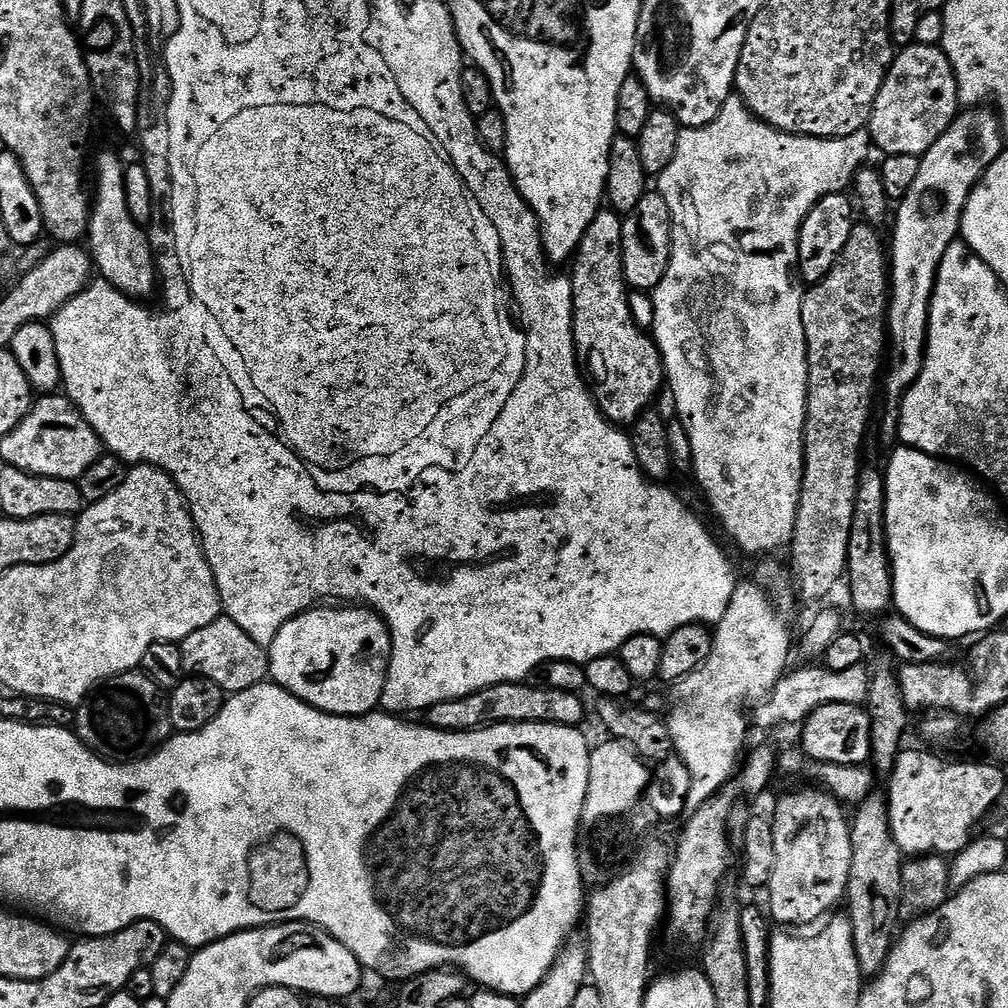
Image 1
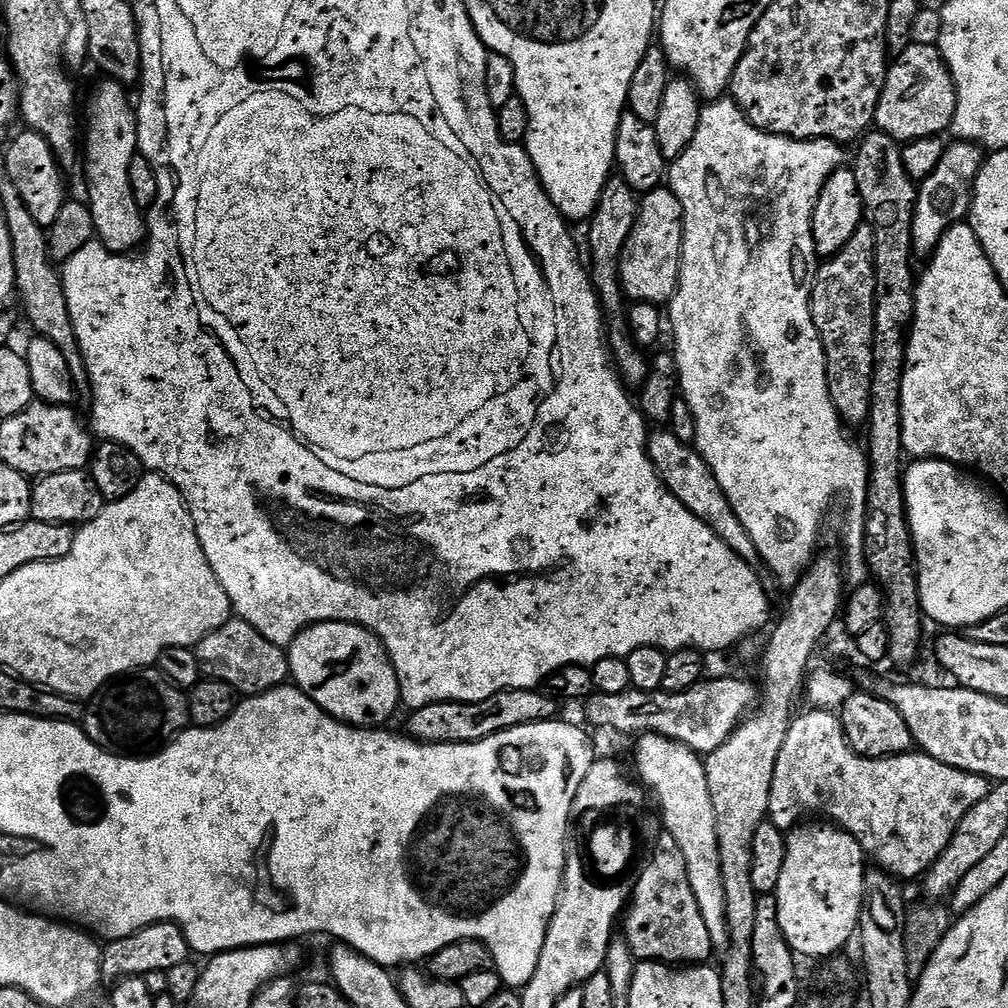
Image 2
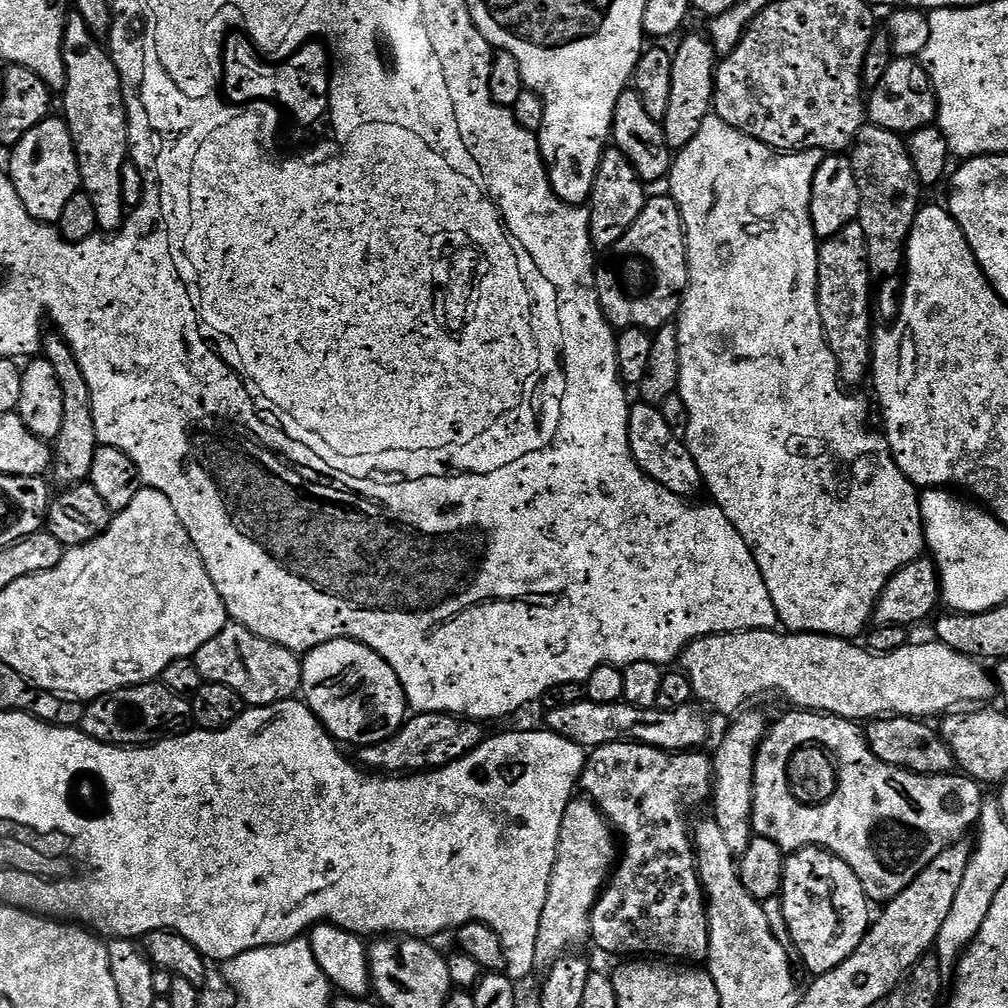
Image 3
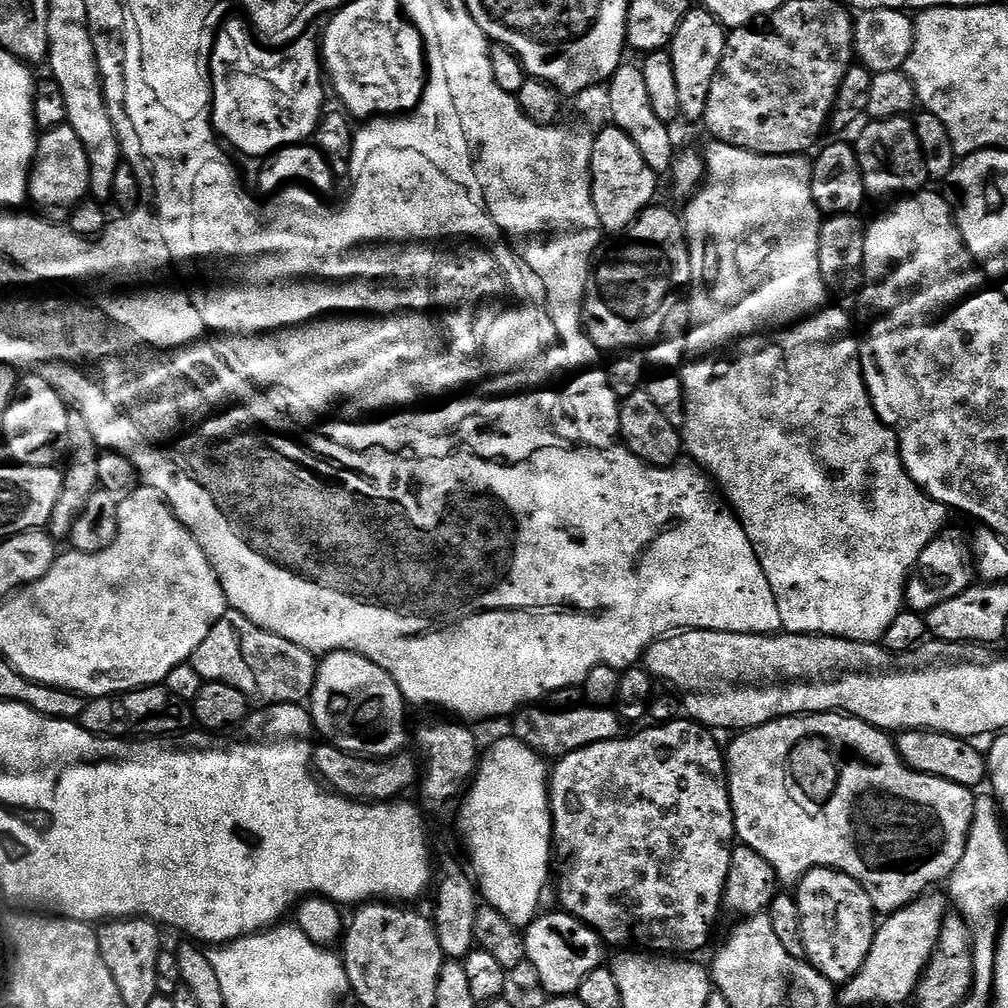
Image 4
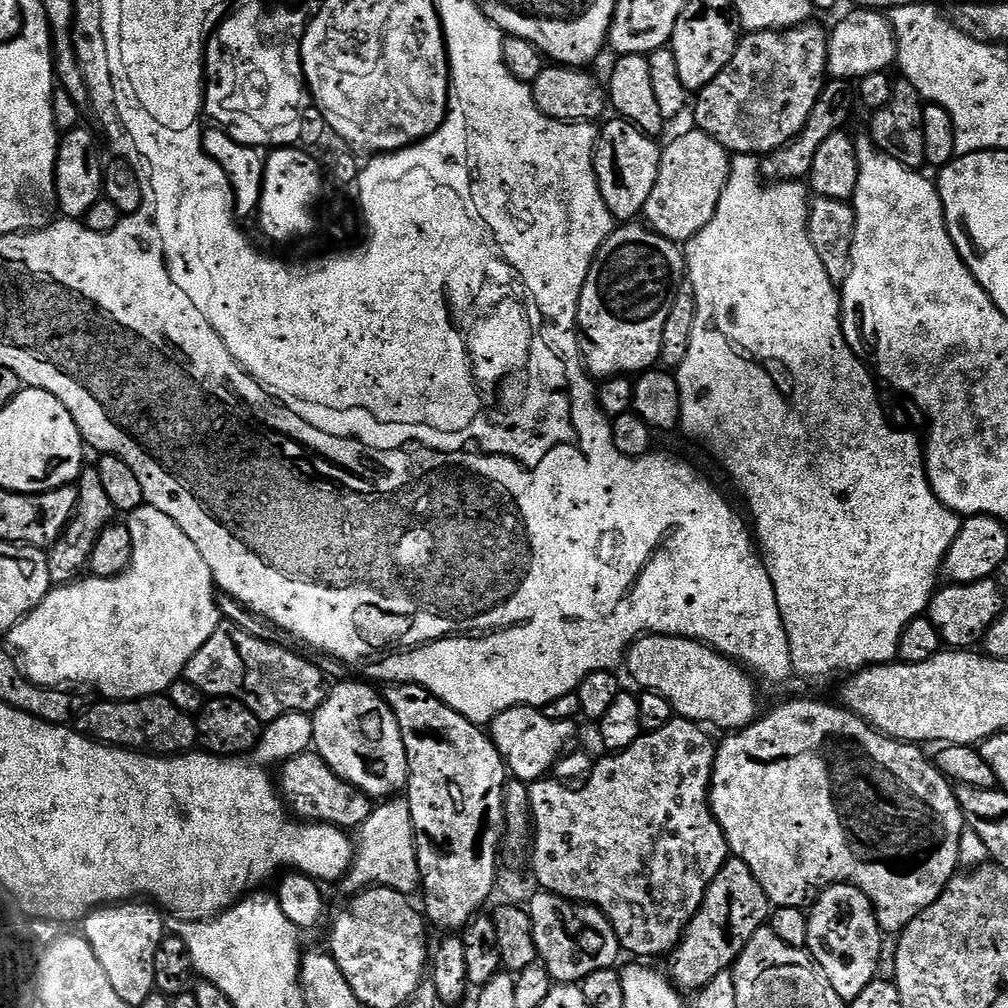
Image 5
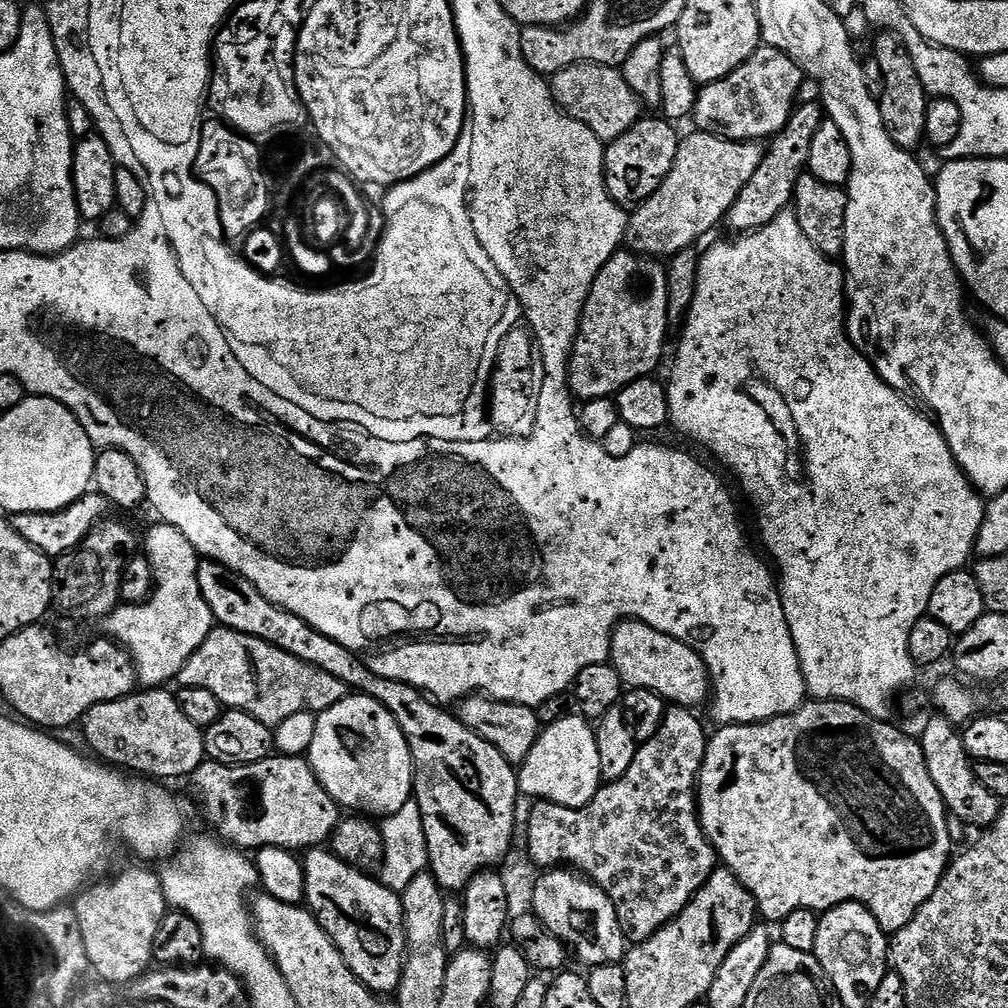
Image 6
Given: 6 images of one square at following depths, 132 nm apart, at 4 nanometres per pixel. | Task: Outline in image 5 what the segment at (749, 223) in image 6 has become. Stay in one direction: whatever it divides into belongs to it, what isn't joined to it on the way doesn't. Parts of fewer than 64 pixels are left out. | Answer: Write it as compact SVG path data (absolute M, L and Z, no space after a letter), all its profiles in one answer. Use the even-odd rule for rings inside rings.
M829 79L822 91L818 102L814 102L814 110L810 110L810 118L806 118L806 126L784 148L767 153L762 160L762 171L765 180L779 182L781 180L803 181L812 169L814 154L824 145L830 134L841 131L844 123L852 116L852 107L857 107L858 96L853 85L846 80Z

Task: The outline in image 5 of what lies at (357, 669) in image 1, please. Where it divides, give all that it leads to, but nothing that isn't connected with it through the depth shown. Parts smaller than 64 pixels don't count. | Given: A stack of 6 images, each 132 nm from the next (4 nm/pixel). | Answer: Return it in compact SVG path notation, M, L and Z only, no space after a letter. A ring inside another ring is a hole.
M340 684L325 695L324 701L312 716L312 742L315 751L320 753L326 763L338 773L343 780L362 790L370 798L395 797L408 783L408 766L406 748L402 742L398 722L391 712L383 695L375 692L373 685Z

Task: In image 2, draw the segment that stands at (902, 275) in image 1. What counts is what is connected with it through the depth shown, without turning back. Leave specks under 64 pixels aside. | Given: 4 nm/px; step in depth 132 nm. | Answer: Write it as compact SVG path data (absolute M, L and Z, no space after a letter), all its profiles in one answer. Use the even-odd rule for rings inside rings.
M952 142L945 147L930 178L919 181L916 213L912 219L912 251L917 257L931 257L946 230L961 223L969 215L972 207L972 187L976 185L976 175L985 159L985 153L979 144Z

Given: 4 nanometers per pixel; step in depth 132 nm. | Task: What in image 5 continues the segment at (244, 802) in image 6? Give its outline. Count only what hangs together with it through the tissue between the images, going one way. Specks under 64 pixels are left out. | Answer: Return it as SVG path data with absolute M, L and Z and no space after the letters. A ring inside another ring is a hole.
M315 750L299 752L298 755L291 756L289 760L284 761L279 772L278 791L285 805L287 805L287 807L291 809L301 821L315 822L318 824L332 824L336 828L356 830L359 829L361 824L370 818L370 814L374 807L373 801L370 797L368 797L362 790L355 788L350 782L343 780L343 778L320 757L319 752Z

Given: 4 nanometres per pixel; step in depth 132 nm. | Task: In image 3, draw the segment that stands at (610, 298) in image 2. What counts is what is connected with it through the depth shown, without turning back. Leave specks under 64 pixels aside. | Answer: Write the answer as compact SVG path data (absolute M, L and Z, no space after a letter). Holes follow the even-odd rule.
M614 146L605 147L598 166L598 174L594 178L588 213L593 249L615 248L616 243L626 234L626 230L634 226L634 218L642 214L645 199L646 185L634 170L634 166L630 166L626 154L622 154L622 150Z

